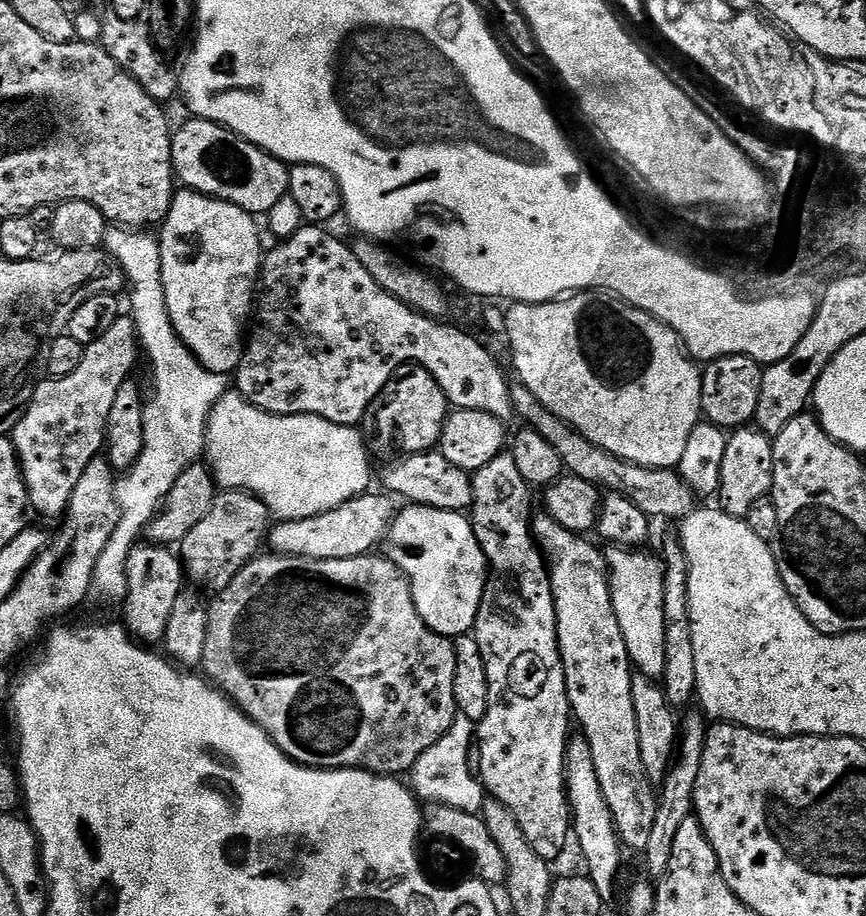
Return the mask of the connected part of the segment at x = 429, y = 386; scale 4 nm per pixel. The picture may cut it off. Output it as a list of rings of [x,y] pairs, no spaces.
[[[404,364],[397,368],[396,373],[386,382],[386,386],[374,398],[368,407],[368,413],[362,421],[362,432],[366,437],[366,444],[373,453],[381,452],[388,458],[403,458],[416,456],[419,452],[433,451],[439,445],[440,435],[450,415],[450,405],[442,386],[420,364]]]

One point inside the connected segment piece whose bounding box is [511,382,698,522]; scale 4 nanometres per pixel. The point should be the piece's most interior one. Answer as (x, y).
(661, 492)

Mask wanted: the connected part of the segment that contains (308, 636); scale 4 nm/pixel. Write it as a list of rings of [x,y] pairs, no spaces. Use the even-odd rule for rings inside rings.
[[[260,554],[253,559],[252,563],[245,566],[239,574],[232,579],[230,586],[226,586],[220,592],[215,593],[214,599],[208,604],[208,629],[206,630],[206,654],[202,672],[215,687],[219,688],[236,707],[241,708],[250,719],[261,728],[269,738],[276,743],[296,764],[307,768],[361,768],[364,772],[372,772],[376,776],[390,776],[393,778],[403,777],[403,772],[411,773],[415,764],[422,758],[426,750],[438,743],[439,740],[450,730],[454,722],[457,710],[454,702],[454,666],[456,665],[456,646],[449,637],[439,636],[437,632],[431,632],[422,622],[418,614],[418,606],[414,606],[414,598],[410,590],[410,581],[404,577],[404,571],[398,567],[387,555],[369,554],[358,558],[342,558],[341,560],[307,560],[301,556],[282,556],[279,554]]]

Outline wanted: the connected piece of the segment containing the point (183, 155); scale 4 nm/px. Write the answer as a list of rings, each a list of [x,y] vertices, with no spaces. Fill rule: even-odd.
[[[188,118],[180,129],[177,127],[173,131],[172,170],[175,179],[185,189],[200,192],[204,196],[215,196],[218,200],[225,200],[253,214],[267,214],[277,202],[282,202],[282,198],[288,195],[289,165],[276,156],[271,156],[269,152],[263,152],[250,141],[243,140],[228,128],[209,120]]]

